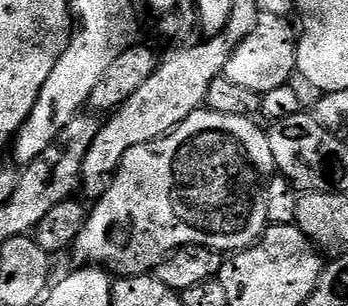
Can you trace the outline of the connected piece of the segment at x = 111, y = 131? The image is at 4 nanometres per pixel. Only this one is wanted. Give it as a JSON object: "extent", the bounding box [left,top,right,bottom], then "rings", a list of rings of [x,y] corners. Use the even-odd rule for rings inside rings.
{"extent":[80,36,231,200],"rings":[[[213,36],[205,40],[209,42],[201,42],[198,46],[189,44],[175,49],[177,51],[166,62],[164,59],[132,96],[127,96],[127,100],[118,110],[112,111],[102,121],[99,136],[95,136],[95,141],[83,160],[80,189],[83,194],[85,190],[86,199],[96,200],[105,195],[123,156],[131,152],[131,148],[170,134],[180,122],[187,120],[187,116],[205,106],[211,80],[222,77],[225,65],[229,63],[231,46],[223,39],[221,36]]]}

